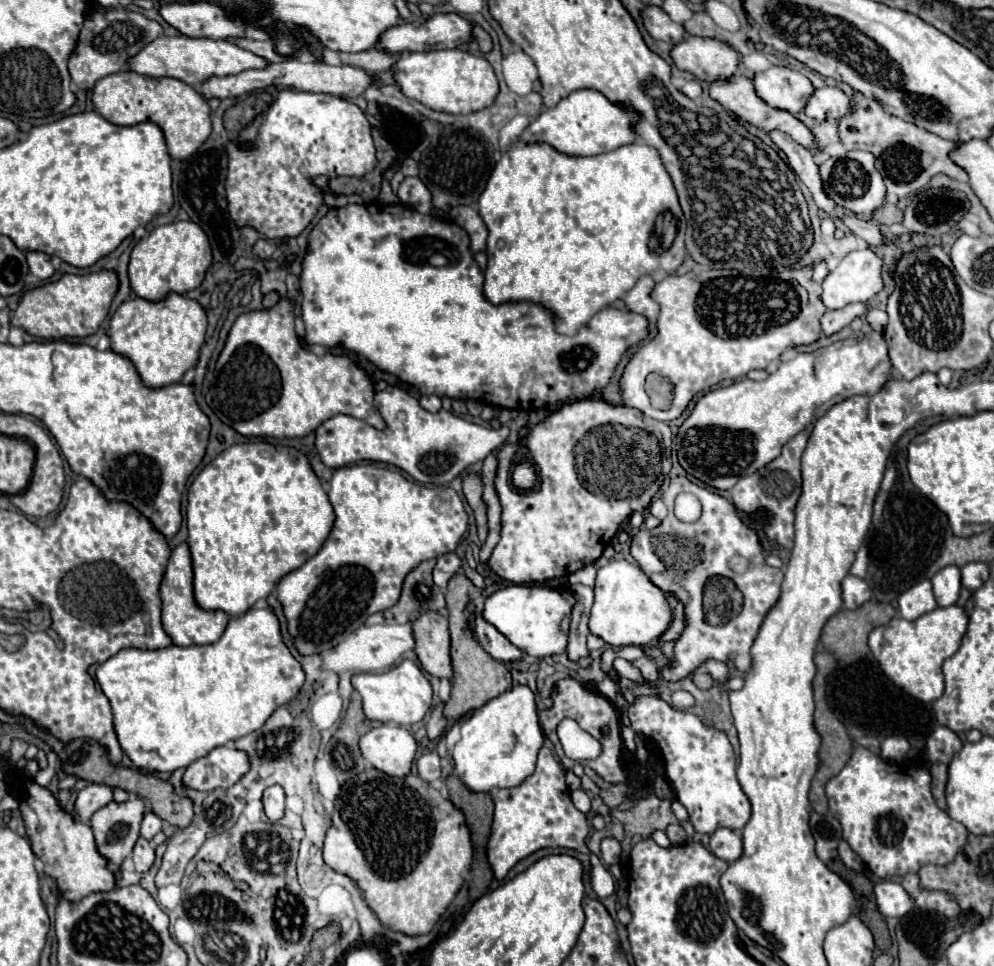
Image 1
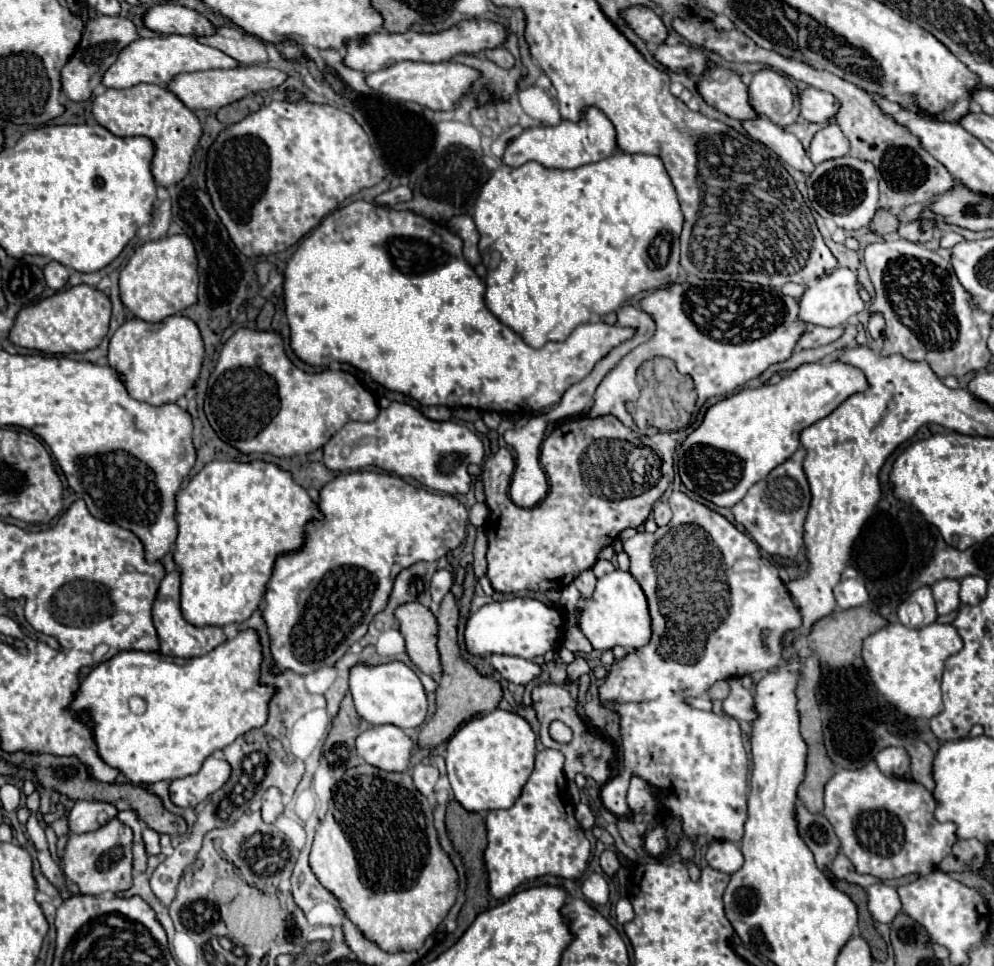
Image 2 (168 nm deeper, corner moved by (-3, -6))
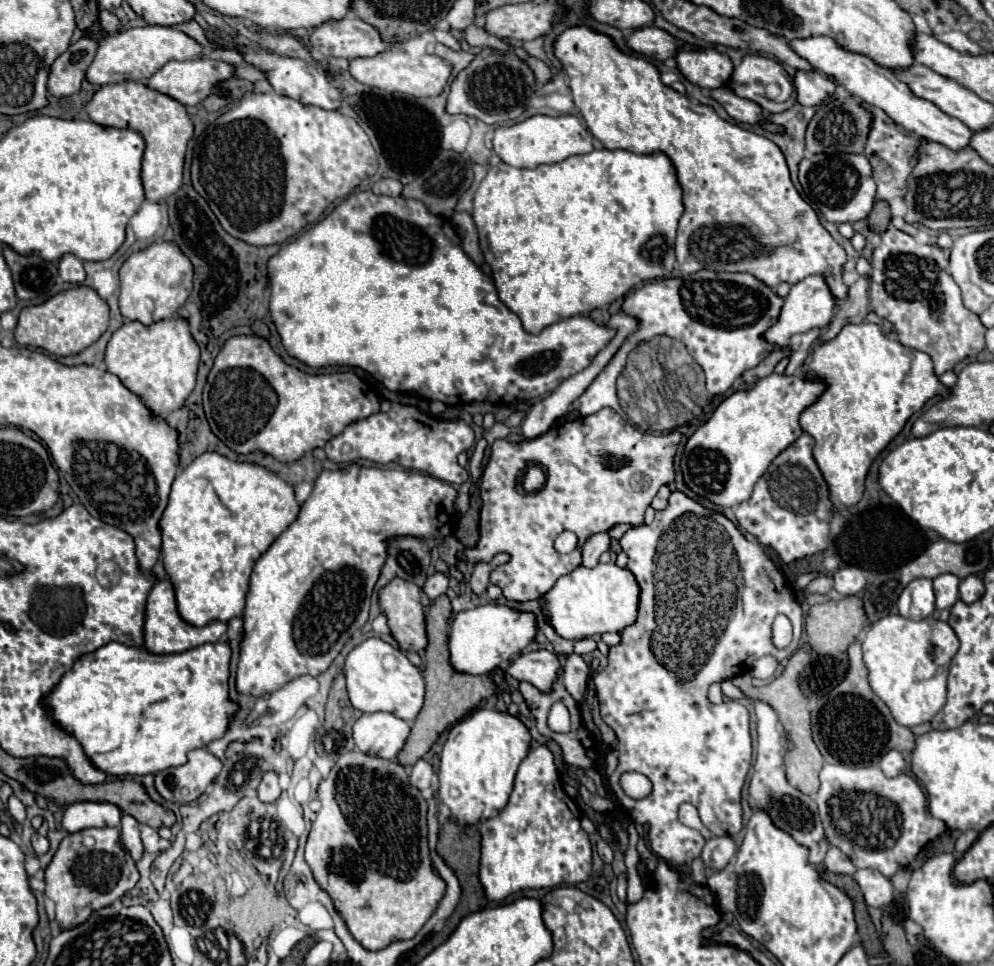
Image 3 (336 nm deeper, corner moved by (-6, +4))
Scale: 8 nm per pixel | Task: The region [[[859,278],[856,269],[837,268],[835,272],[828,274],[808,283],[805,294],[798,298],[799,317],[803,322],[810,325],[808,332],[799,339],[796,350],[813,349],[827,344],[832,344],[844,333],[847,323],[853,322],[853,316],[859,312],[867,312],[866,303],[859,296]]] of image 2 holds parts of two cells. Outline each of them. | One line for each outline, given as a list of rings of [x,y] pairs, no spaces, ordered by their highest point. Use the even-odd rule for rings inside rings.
[[[837,268],[835,272],[828,274],[808,283],[805,294],[798,298],[799,317],[809,325],[826,326],[827,328],[846,326],[853,322],[853,316],[859,312],[867,312],[866,303],[859,296],[859,278],[856,269]]]
[[[810,325],[808,332],[799,339],[796,350],[813,349],[832,344],[844,333],[845,326],[827,328],[826,326]]]

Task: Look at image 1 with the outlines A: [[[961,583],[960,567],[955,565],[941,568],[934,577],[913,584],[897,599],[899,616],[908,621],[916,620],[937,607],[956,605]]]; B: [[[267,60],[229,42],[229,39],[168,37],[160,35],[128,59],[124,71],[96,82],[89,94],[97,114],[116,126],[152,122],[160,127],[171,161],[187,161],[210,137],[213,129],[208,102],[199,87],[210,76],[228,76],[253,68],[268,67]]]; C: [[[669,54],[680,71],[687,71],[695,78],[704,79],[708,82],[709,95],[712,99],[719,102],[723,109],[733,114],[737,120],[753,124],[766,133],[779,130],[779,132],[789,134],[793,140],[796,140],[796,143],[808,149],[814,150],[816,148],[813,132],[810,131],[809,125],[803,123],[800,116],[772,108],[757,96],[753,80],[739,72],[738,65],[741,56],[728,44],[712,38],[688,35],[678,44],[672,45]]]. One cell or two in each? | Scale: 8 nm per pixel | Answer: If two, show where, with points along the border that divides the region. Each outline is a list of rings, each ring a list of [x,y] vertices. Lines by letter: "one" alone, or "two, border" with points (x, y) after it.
A: two, border (931, 579), (932, 592), (937, 606)
B: two, border (127, 69), (153, 77), (175, 77), (192, 85), (197, 90)
C: two, border (738, 72), (727, 78), (714, 79), (709, 83)

